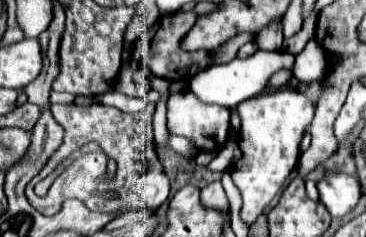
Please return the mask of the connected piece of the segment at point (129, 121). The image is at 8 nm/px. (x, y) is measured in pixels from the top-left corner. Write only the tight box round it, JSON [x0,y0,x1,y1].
[25,101,169,216]

